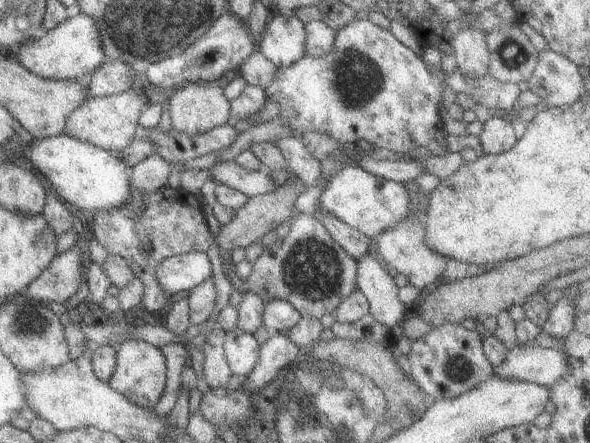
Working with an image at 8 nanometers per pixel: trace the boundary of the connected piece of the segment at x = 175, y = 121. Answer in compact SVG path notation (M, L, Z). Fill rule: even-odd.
M222 82L189 83L165 95L165 100L169 106L170 128L182 132L185 137L196 136L227 123L230 114L229 101L223 96Z

